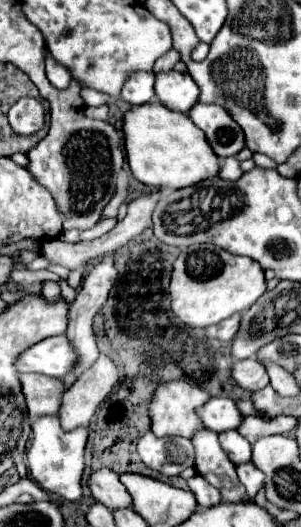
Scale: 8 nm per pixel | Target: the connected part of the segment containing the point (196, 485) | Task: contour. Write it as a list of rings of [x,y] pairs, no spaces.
[[[194,475],[192,479],[188,479],[188,487],[194,493],[196,501],[204,507],[212,507],[212,505],[218,505],[222,501],[220,491],[216,487],[212,487],[202,475]]]

